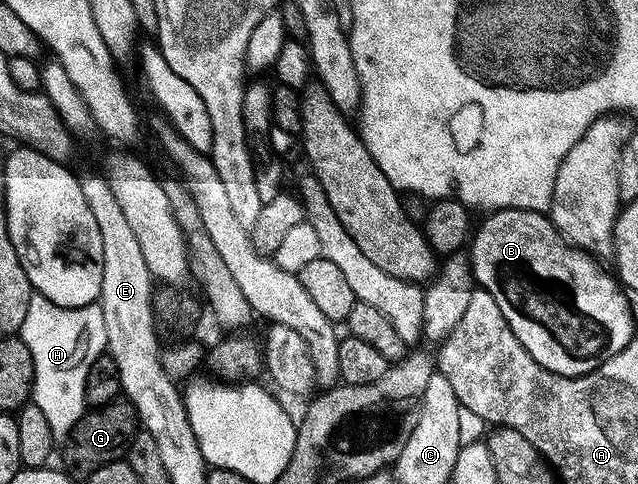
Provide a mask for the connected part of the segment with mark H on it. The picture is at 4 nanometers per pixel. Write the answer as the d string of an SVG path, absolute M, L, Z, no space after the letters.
M35 293L29 301L29 313L25 313L21 338L25 341L25 345L29 345L29 353L33 357L35 374L35 383L31 386L33 402L37 405L37 409L41 409L41 413L45 413L55 440L66 440L68 433L75 428L77 421L89 407L85 397L85 377L89 377L89 365L93 365L93 361L97 361L97 357L107 350L103 311L98 302L84 307L62 307Z

